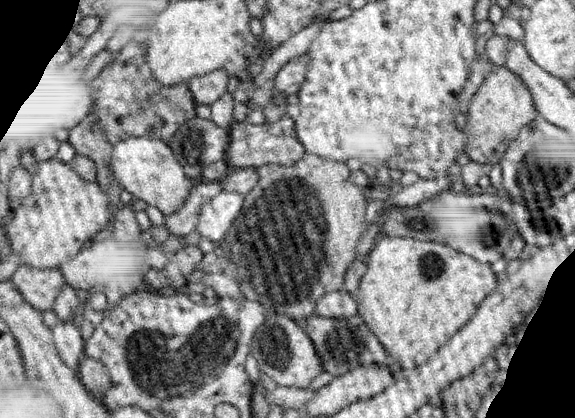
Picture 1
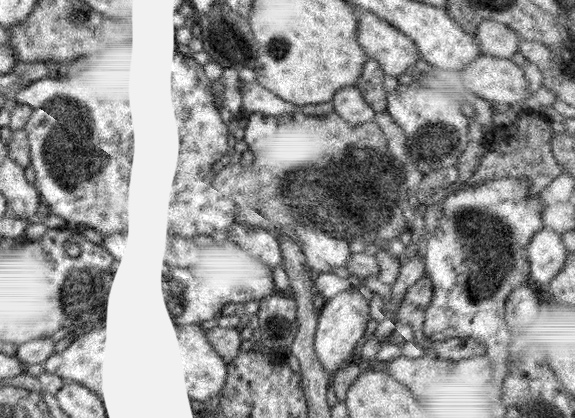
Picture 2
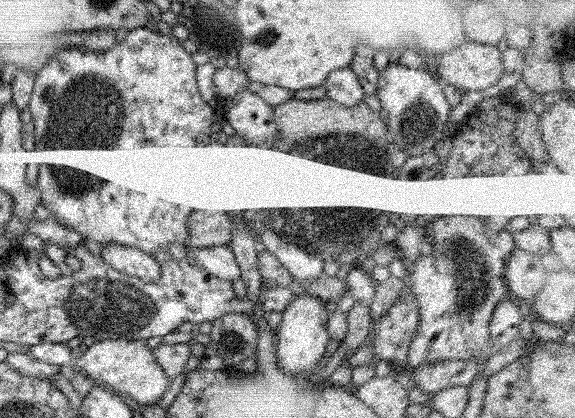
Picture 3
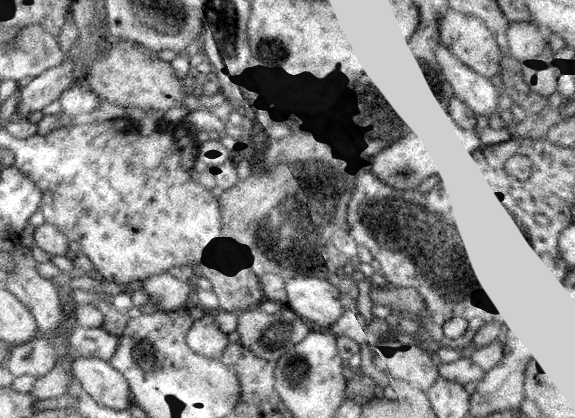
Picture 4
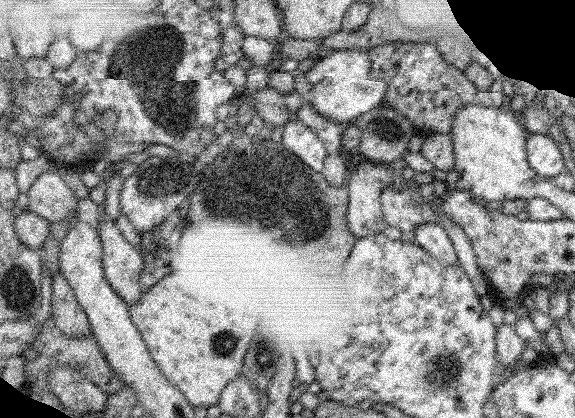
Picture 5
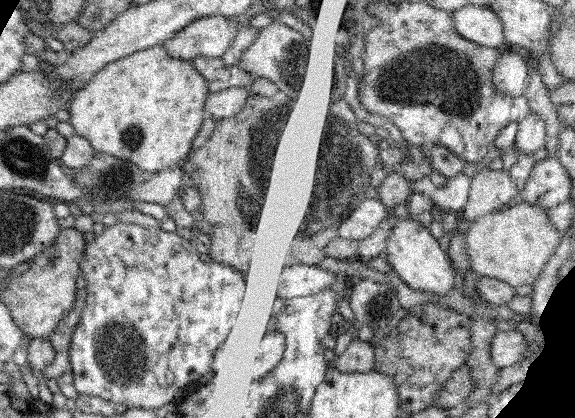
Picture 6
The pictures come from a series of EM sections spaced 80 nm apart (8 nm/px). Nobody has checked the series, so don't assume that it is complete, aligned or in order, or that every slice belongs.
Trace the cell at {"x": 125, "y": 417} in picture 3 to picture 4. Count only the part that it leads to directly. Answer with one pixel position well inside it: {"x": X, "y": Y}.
{"x": 99, "y": 377}

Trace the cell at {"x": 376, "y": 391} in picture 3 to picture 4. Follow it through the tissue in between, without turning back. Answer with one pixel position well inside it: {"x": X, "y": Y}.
{"x": 413, "y": 364}

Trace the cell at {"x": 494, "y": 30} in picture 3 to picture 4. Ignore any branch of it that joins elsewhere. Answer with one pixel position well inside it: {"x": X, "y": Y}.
{"x": 524, "y": 40}

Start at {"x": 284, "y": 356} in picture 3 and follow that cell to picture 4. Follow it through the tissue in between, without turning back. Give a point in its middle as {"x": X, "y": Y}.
{"x": 310, "y": 379}

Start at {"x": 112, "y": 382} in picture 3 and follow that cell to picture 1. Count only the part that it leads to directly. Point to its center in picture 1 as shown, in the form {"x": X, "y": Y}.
{"x": 192, "y": 37}

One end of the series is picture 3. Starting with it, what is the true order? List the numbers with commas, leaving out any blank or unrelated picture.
3, 2, 6, 5, 1, 4

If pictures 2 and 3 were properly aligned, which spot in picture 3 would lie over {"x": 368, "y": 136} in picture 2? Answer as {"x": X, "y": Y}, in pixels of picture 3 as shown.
{"x": 361, "y": 124}

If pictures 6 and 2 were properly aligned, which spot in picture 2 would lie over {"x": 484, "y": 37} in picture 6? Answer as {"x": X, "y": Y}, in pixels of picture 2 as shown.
{"x": 542, "y": 268}

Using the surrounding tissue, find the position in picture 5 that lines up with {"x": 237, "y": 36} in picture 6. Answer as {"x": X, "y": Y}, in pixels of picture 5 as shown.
{"x": 127, "y": 247}

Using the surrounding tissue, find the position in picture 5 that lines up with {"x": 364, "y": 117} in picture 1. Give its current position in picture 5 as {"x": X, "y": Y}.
{"x": 378, "y": 299}

